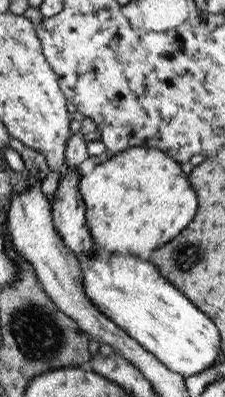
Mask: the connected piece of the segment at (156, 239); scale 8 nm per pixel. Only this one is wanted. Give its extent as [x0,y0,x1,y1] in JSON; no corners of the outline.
[78,147,198,261]

